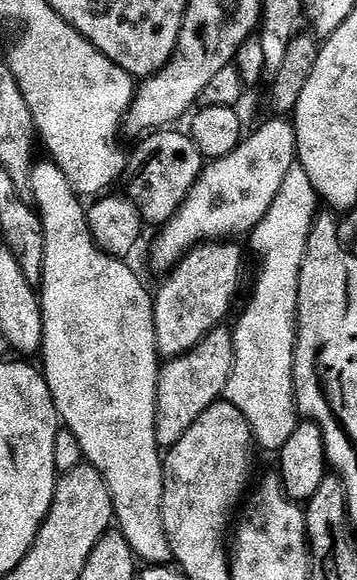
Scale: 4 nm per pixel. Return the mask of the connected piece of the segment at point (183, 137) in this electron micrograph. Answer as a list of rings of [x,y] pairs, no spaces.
[[[158,129],[140,140],[137,152],[131,155],[128,198],[141,210],[141,218],[154,229],[160,229],[175,217],[191,189],[199,181],[207,160],[195,145],[192,134],[178,129]]]

